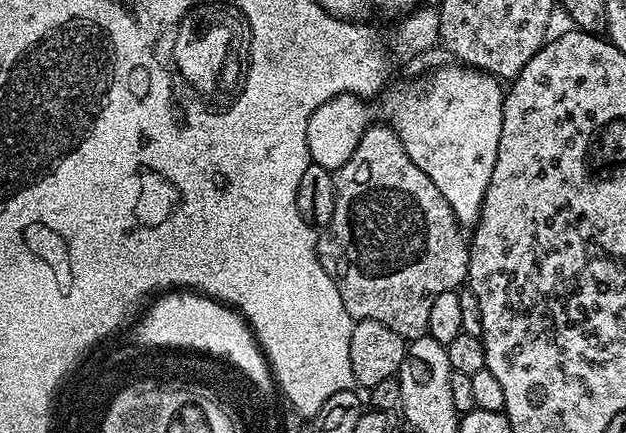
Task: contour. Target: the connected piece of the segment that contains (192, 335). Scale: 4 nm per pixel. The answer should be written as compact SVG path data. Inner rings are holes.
M166 292L155 297L150 311L138 322L138 338L141 344L148 342L172 342L189 346L204 346L228 356L237 363L252 381L266 386L270 367L264 351L258 345L249 325L231 307L215 302L201 292ZM163 297L163 298L158 298Z

